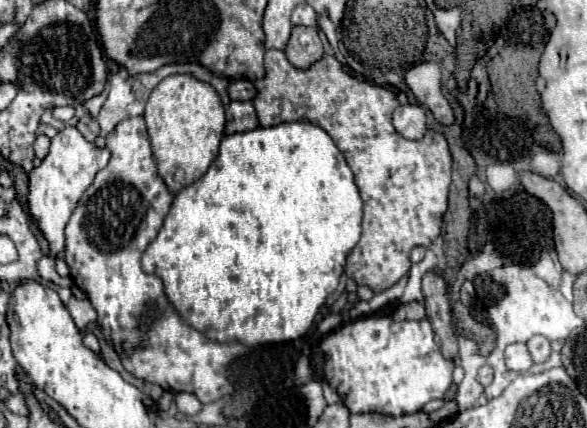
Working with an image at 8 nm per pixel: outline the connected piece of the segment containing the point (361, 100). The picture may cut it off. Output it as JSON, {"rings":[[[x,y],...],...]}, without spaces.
{"rings":[[[271,49],[265,53],[265,69],[267,75],[255,83],[257,97],[253,99],[253,105],[257,103],[255,107],[259,123],[263,127],[271,127],[277,123],[305,119],[309,123],[319,125],[333,137],[335,145],[341,149],[349,167],[355,173],[355,183],[365,203],[363,233],[359,243],[347,257],[345,273],[353,277],[357,285],[369,285],[375,293],[393,287],[411,269],[409,261],[411,249],[417,245],[431,245],[441,235],[443,215],[447,211],[447,193],[451,185],[451,163],[453,163],[445,137],[437,131],[427,131],[425,137],[419,141],[409,141],[401,137],[391,123],[391,111],[395,109],[397,97],[381,85],[369,85],[367,81],[359,81],[347,75],[333,55],[323,55],[323,59],[311,65],[307,71],[301,71],[287,61],[283,51]]]}

